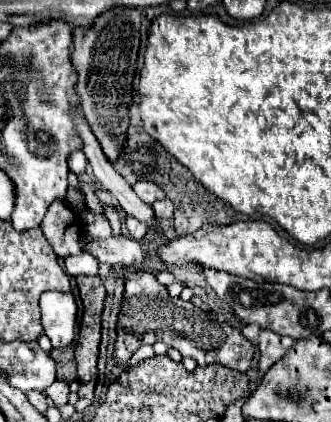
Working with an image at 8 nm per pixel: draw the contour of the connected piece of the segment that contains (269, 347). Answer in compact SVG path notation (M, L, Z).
M261 330L259 332L259 370L257 370L257 378L263 376L263 372L267 368L271 368L283 354L285 354L285 348L281 346L281 336L271 332L271 330Z

